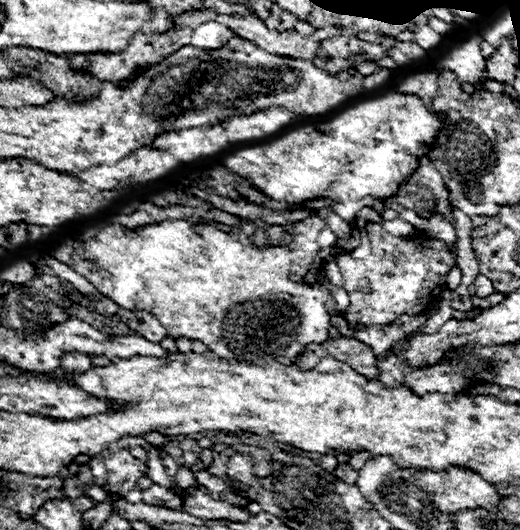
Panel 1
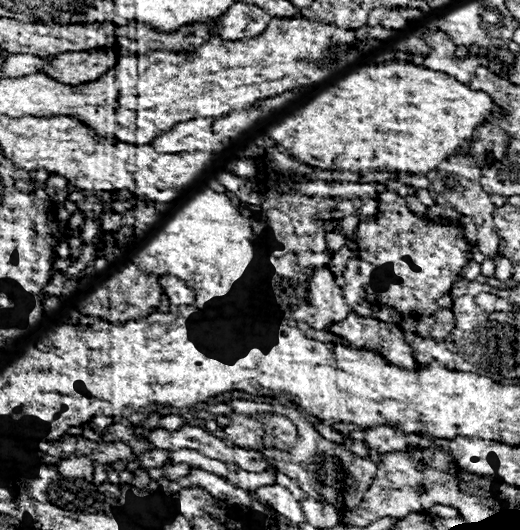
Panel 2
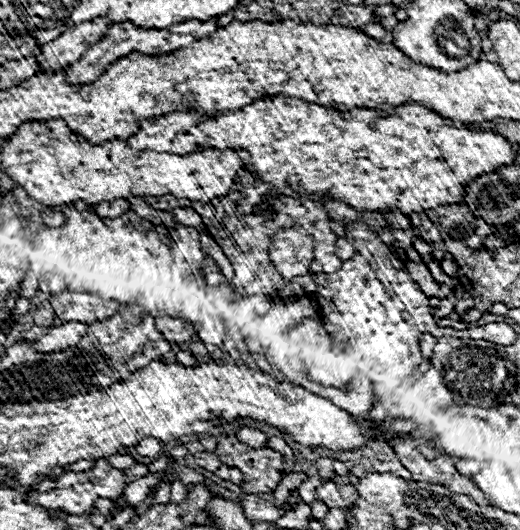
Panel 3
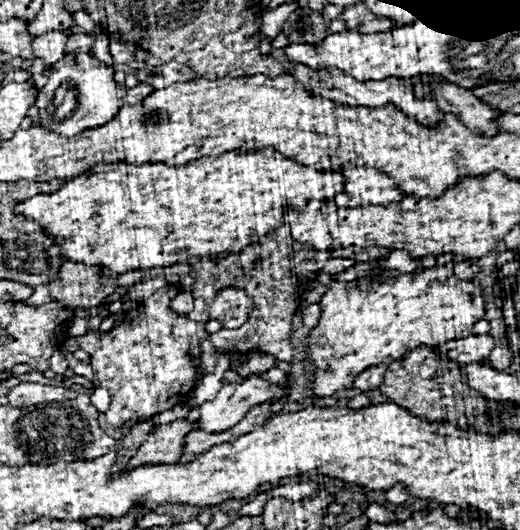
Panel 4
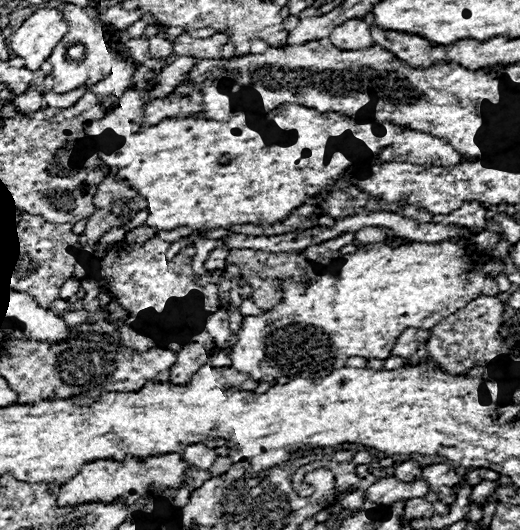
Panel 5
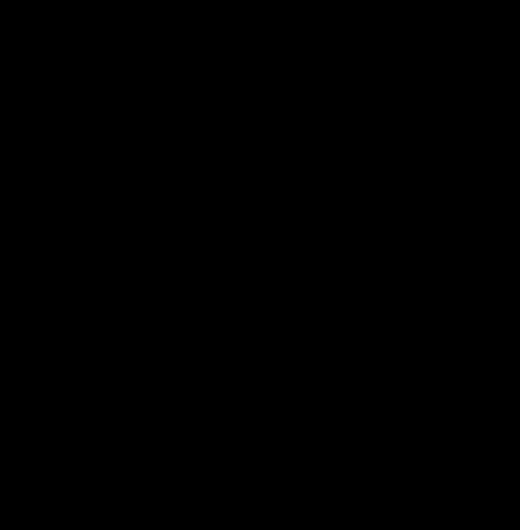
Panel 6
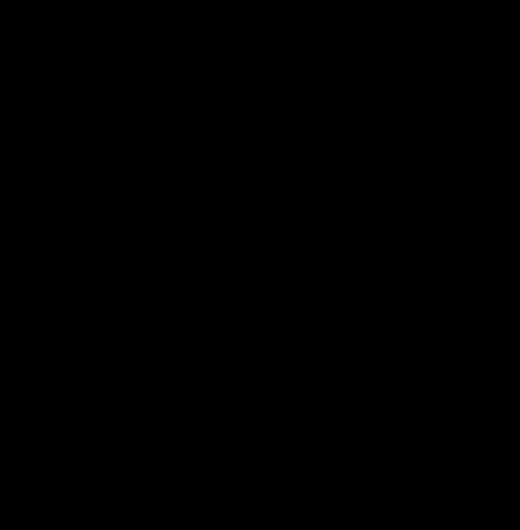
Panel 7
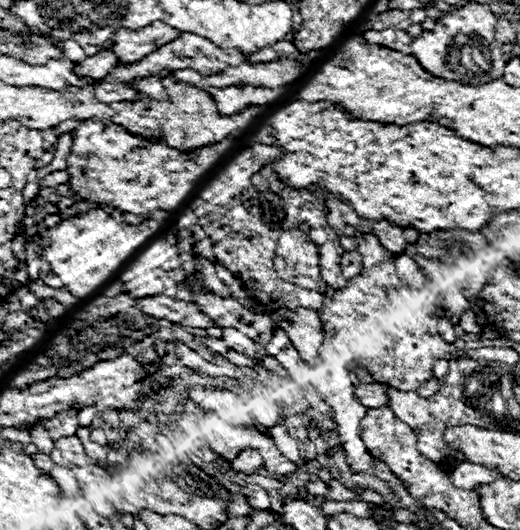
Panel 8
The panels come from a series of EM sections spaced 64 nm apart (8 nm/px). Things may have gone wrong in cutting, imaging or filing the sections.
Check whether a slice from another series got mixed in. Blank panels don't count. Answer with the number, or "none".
none

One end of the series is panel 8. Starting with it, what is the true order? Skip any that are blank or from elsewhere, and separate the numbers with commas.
8, 3, 4, 2, 5, 1

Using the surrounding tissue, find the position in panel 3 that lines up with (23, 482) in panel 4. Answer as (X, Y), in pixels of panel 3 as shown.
(504, 422)

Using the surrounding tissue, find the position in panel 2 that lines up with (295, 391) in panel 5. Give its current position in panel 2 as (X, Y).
(286, 337)

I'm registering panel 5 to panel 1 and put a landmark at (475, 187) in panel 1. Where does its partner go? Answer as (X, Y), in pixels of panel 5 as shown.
(68, 193)

